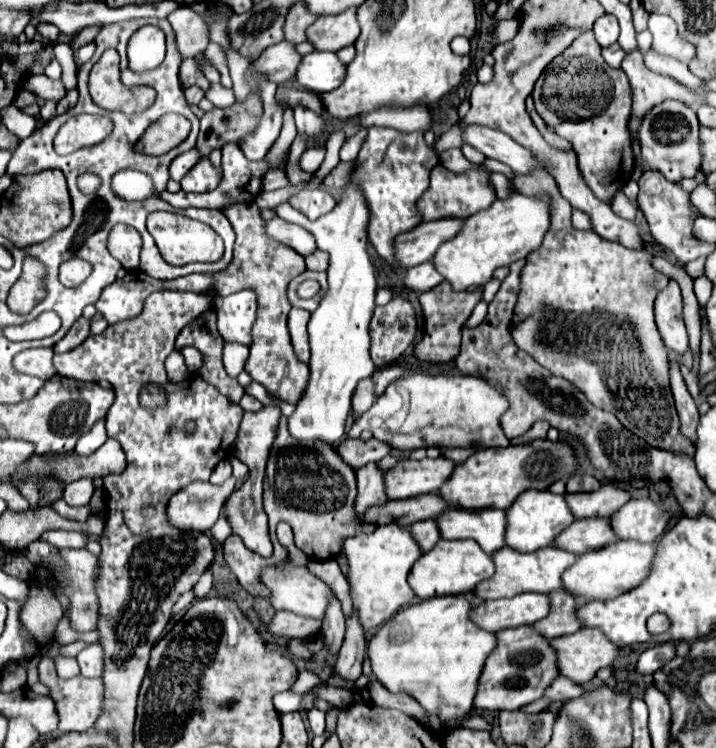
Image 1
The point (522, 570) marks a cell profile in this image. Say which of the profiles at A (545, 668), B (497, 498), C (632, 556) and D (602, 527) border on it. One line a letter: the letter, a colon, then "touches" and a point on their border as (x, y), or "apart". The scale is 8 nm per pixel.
A: apart
B: apart
C: touches (564, 570)
D: touches (564, 550)

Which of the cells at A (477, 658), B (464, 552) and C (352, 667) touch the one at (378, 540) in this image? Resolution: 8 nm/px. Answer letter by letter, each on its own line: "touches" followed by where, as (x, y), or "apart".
A: touches (395, 613)
B: touches (409, 573)
C: touches (360, 622)

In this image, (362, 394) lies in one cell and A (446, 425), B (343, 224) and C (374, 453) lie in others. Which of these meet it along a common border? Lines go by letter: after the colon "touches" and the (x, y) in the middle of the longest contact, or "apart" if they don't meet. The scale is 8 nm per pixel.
A: touches (368, 408)
B: touches (355, 389)
C: apart

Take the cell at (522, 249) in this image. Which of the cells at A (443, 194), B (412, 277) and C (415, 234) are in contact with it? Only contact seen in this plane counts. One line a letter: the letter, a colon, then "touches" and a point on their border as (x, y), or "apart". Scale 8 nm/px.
A: touches (481, 210)
B: touches (436, 270)
C: touches (446, 240)

